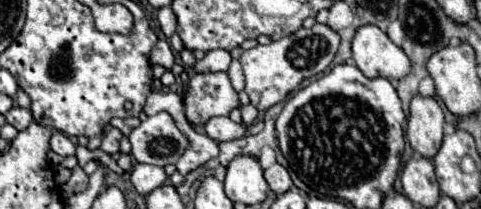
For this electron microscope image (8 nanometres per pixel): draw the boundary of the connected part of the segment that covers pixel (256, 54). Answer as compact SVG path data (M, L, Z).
M315 24L313 28L299 28L295 34L269 42L267 46L255 46L251 50L245 50L239 62L247 78L245 92L249 94L251 104L259 112L265 112L277 102L283 102L287 94L291 94L305 78L317 76L329 68L337 54L339 42L341 38L335 30L331 30L327 24Z

